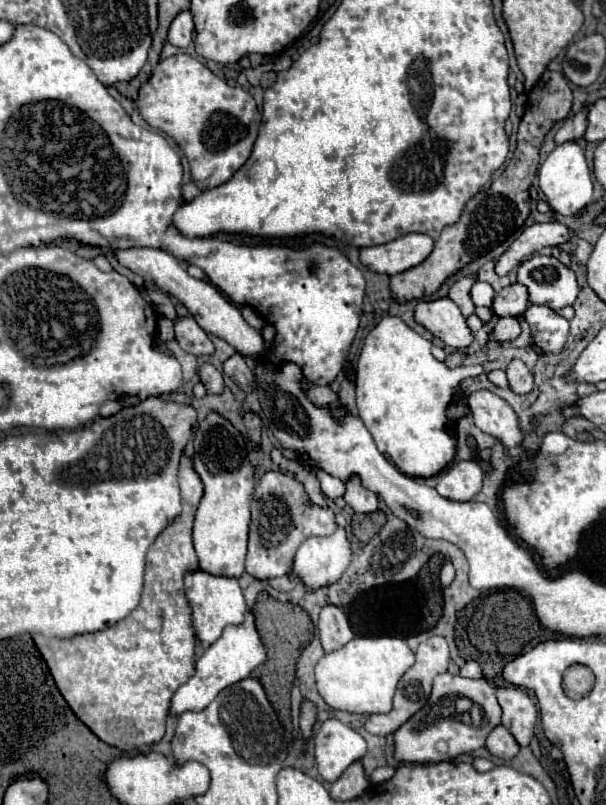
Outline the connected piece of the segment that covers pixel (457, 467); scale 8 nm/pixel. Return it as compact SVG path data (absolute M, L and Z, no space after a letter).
M462 460L450 464L438 474L436 490L440 496L454 502L472 500L482 488L482 468L474 460Z

